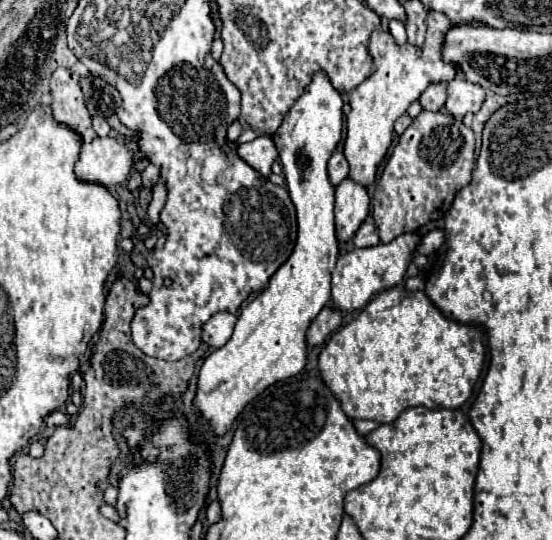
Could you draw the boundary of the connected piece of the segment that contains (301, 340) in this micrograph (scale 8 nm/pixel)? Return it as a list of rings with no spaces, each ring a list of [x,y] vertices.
[[[319,71],[311,85],[305,89],[305,93],[297,99],[297,103],[289,109],[283,123],[279,125],[279,131],[275,131],[275,145],[279,149],[279,159],[285,171],[287,189],[291,195],[291,201],[297,209],[297,243],[291,253],[291,257],[275,271],[275,275],[269,279],[267,287],[243,307],[235,331],[231,339],[209,353],[201,365],[199,379],[197,379],[197,393],[193,399],[193,407],[199,411],[199,419],[205,421],[217,437],[223,437],[235,417],[243,411],[243,407],[253,401],[261,391],[265,391],[269,385],[289,379],[297,375],[305,363],[307,363],[307,341],[305,333],[309,323],[317,317],[317,313],[329,303],[331,299],[331,271],[337,261],[337,237],[335,237],[335,219],[333,219],[333,193],[335,187],[331,185],[327,177],[327,161],[342,139],[344,126],[344,114],[341,111],[344,102],[341,95],[333,89],[327,75]]]

